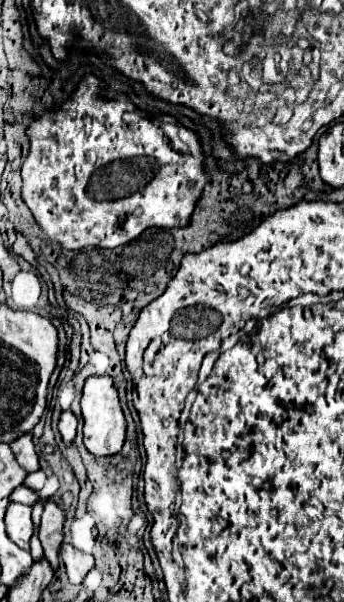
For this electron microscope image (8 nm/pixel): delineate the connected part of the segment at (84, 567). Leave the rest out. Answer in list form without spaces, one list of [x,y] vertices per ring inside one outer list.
[[[63,543],[61,545],[61,557],[63,557],[63,563],[65,563],[65,569],[67,569],[67,577],[73,585],[79,585],[85,575],[93,569],[95,561],[93,561],[93,555],[87,555],[83,551],[77,551],[73,545],[69,543]]]

